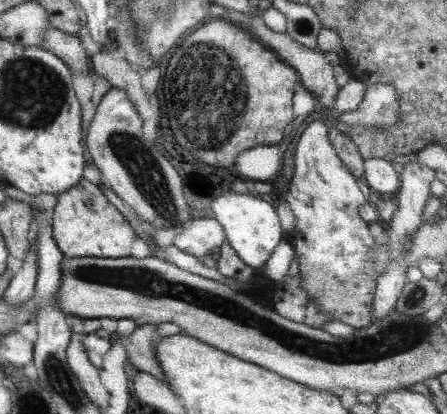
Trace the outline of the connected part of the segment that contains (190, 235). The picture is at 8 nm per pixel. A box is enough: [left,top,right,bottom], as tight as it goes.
[172,217,226,260]

